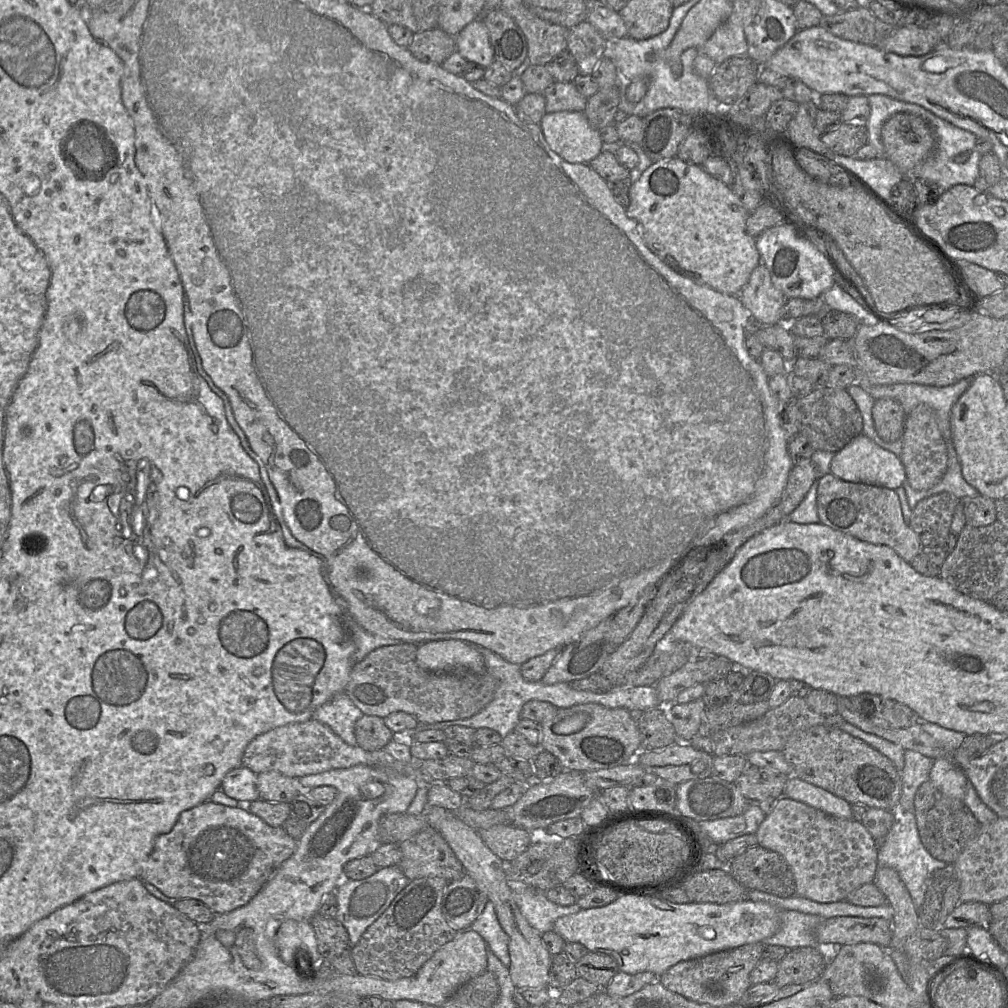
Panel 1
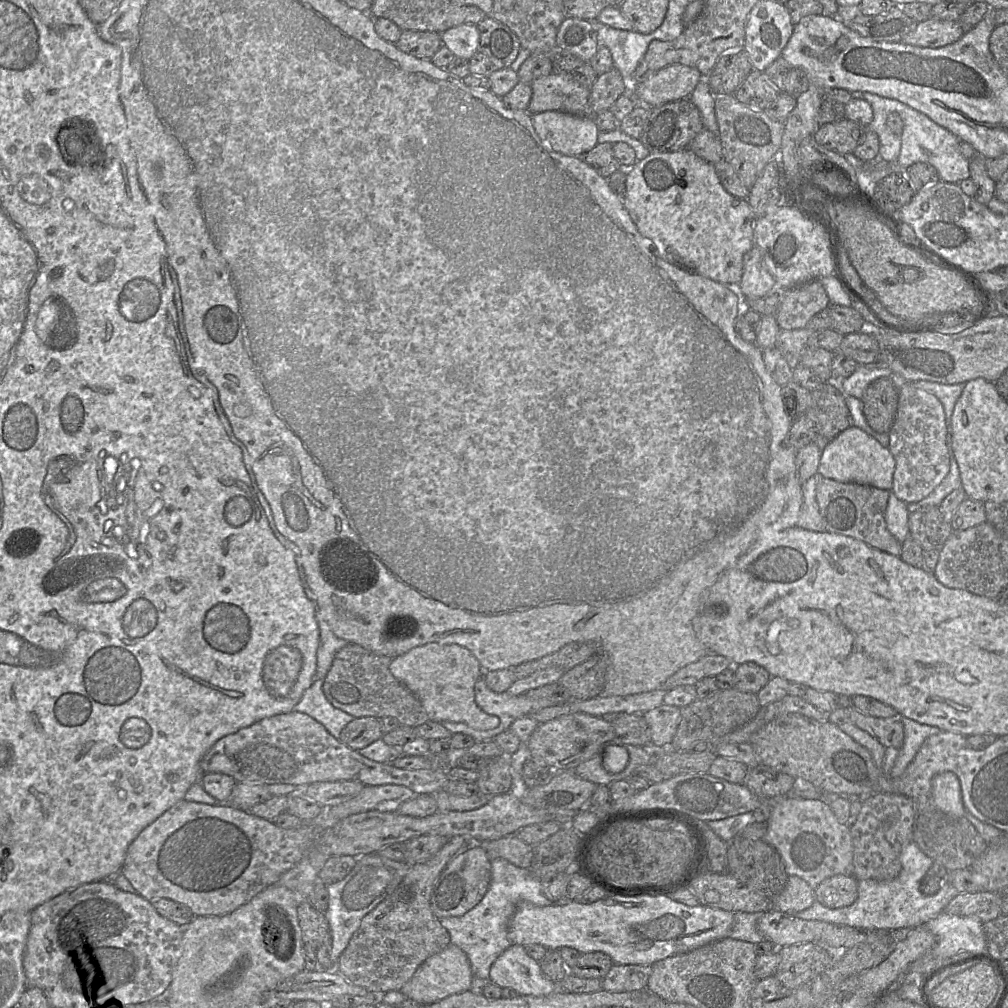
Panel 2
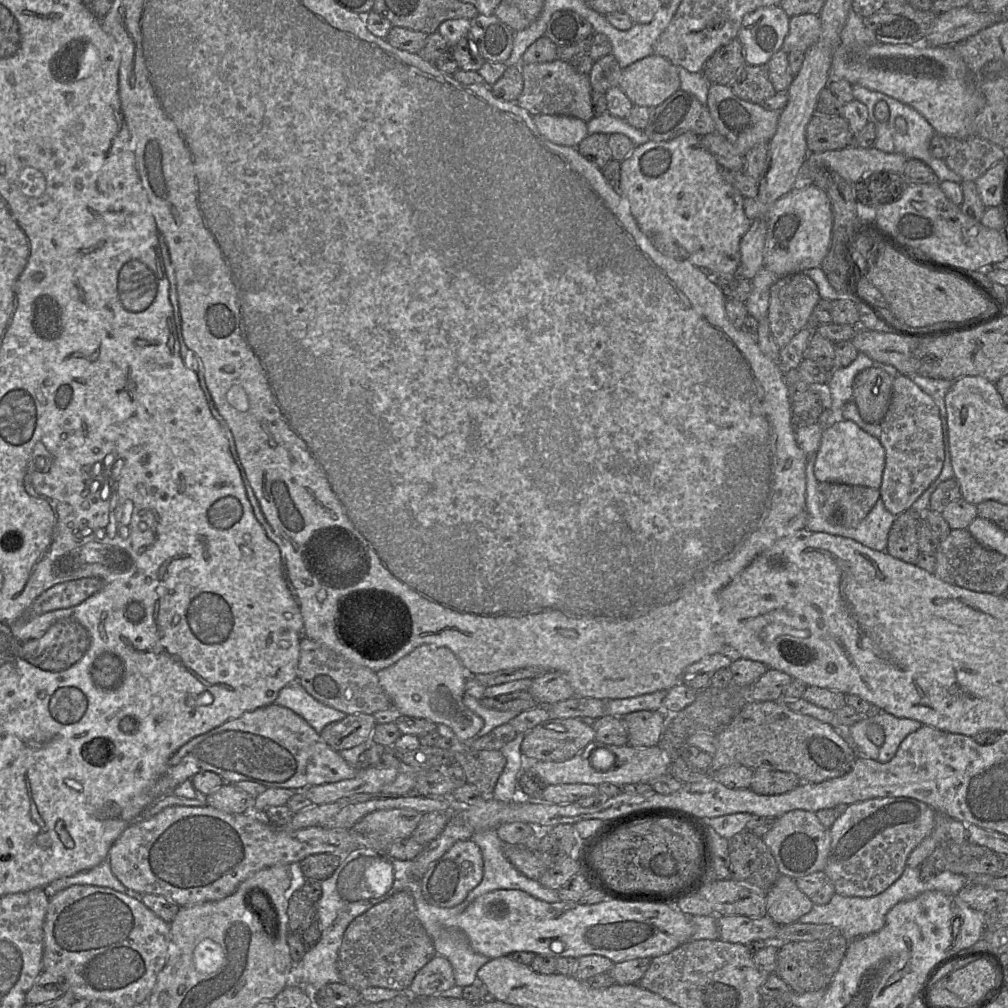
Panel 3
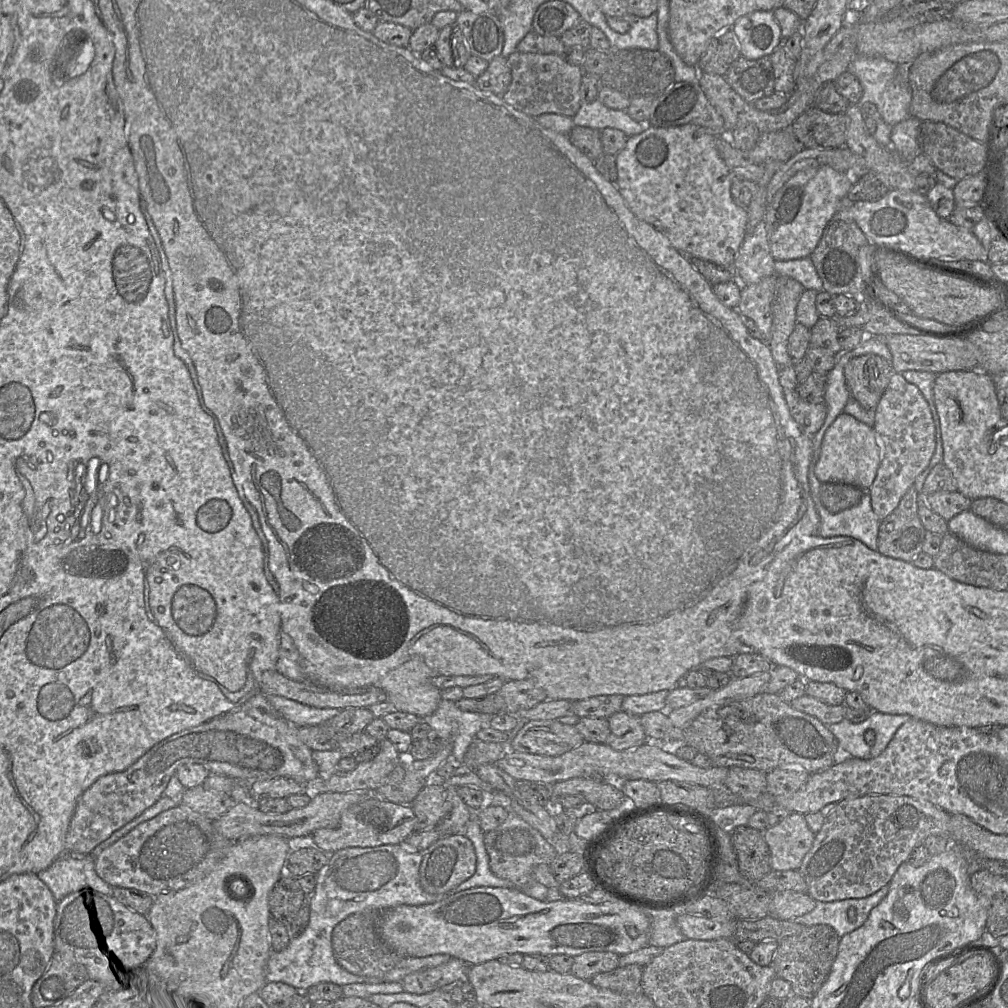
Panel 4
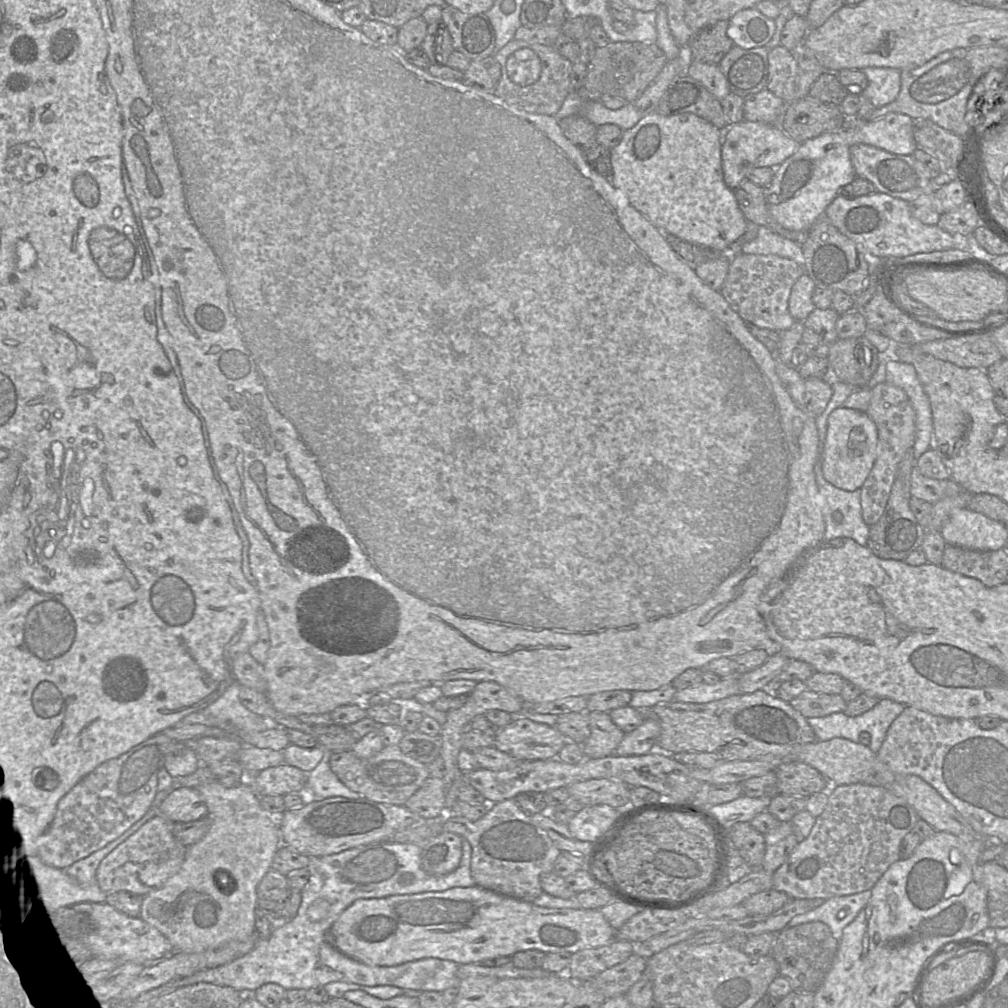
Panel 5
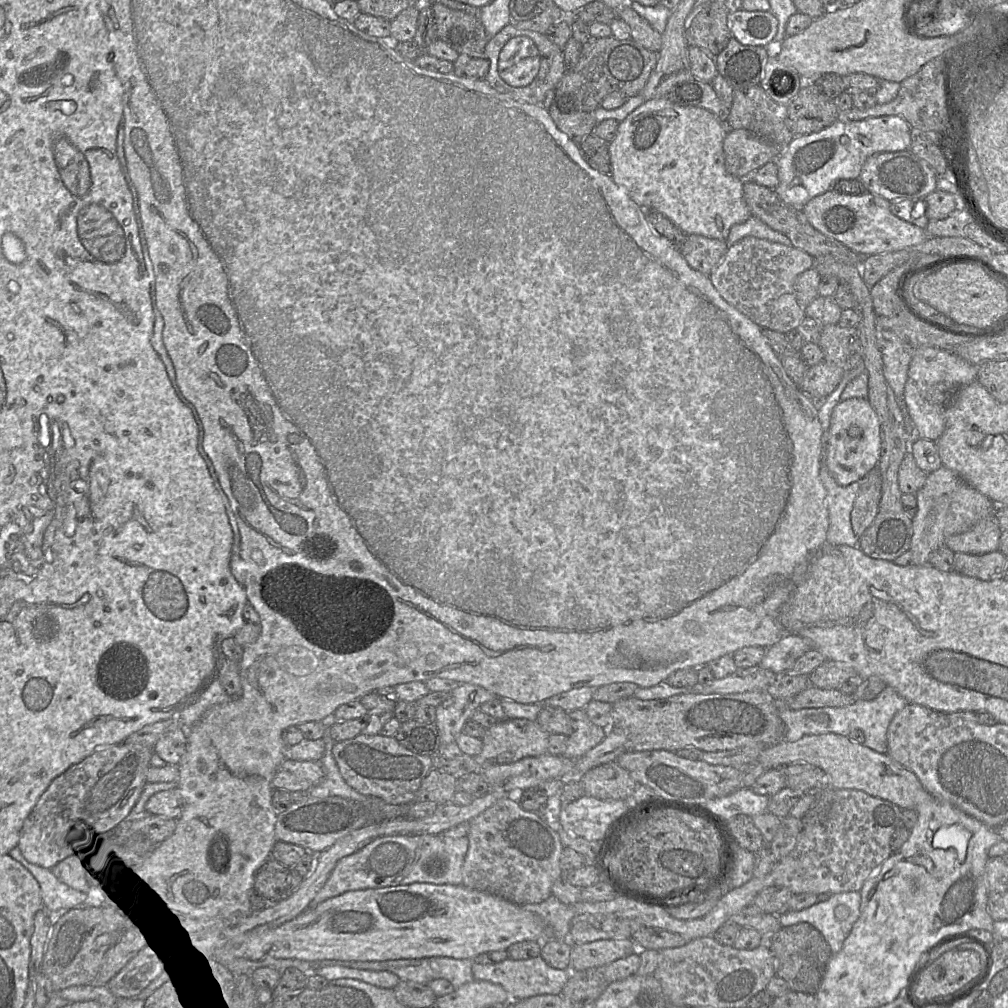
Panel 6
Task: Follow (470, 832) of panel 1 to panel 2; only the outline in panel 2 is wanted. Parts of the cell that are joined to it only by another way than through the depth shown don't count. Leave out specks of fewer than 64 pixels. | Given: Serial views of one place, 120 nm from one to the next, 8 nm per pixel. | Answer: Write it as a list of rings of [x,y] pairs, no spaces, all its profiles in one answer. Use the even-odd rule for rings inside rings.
[[[511,945],[498,956],[491,965],[489,981],[502,989],[513,989],[520,996],[541,997],[559,990],[522,945]]]

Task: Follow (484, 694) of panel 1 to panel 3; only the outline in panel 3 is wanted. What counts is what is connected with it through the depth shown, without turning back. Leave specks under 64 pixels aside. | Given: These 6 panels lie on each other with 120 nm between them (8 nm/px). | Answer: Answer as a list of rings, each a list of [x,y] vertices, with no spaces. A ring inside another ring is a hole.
[[[306,636],[300,640],[297,682],[316,700],[346,715],[374,714],[393,707],[390,698],[379,684],[376,672],[345,659]]]

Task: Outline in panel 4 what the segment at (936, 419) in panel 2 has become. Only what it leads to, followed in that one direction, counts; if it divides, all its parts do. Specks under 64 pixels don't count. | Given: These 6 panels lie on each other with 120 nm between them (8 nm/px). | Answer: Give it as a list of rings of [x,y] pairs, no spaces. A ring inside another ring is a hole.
[[[894,373],[875,409],[874,430],[883,445],[883,457],[869,488],[871,505],[880,520],[885,519],[929,465],[935,452],[935,425],[929,405],[901,373]]]

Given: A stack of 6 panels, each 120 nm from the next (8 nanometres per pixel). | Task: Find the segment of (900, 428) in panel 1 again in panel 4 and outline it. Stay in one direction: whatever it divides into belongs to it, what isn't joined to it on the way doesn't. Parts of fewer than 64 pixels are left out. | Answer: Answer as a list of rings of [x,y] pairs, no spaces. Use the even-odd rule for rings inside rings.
[[[876,354],[854,357],[844,367],[850,396],[867,410],[876,409],[894,373],[891,364]]]

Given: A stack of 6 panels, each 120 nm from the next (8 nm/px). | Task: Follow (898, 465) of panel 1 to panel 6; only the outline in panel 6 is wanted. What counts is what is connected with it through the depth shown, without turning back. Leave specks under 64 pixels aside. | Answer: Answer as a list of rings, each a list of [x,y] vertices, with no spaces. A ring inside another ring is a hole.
[[[850,398],[834,407],[827,436],[827,465],[839,485],[847,486],[859,481],[877,467],[881,445],[880,420],[868,399]]]

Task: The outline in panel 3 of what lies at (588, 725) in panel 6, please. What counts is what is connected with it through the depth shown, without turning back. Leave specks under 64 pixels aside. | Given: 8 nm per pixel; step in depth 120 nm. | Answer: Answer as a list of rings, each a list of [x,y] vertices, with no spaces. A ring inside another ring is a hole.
[[[637,711],[623,716],[628,729],[628,745],[651,747],[660,744],[666,729],[667,715],[663,711]]]

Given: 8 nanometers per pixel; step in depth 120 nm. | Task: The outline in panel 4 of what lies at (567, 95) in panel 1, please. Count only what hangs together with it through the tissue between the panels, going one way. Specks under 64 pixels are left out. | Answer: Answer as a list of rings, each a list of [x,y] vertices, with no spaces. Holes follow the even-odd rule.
[[[515,51],[507,58],[512,80],[502,99],[531,117],[558,114],[574,117],[583,100],[580,95],[584,71],[581,66],[571,65],[560,54],[521,53]]]

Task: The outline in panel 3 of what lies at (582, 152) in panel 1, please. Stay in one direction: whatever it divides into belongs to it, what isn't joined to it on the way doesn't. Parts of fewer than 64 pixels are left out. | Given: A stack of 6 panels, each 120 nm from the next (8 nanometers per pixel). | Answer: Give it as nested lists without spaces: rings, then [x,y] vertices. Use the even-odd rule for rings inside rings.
[[[536,115],[534,123],[539,133],[548,141],[577,148],[589,134],[587,122],[582,119],[562,115]]]

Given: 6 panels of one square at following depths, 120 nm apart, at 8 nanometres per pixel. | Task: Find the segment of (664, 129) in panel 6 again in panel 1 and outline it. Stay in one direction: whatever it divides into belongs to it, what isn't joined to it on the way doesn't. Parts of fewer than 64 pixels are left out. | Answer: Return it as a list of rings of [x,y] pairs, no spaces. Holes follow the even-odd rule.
[[[677,156],[653,163],[635,182],[631,184],[630,205],[626,209],[627,215],[634,219],[641,227],[641,235],[650,252],[657,256],[659,260],[673,267],[672,269],[674,272],[677,269],[677,265],[692,272],[689,274],[688,278],[698,285],[707,285],[714,290],[727,295],[740,295],[742,289],[749,282],[753,270],[762,263],[760,253],[756,247],[756,240],[747,233],[747,219],[749,217],[749,213],[743,207],[732,189],[720,180],[708,174],[701,166],[688,164]]]

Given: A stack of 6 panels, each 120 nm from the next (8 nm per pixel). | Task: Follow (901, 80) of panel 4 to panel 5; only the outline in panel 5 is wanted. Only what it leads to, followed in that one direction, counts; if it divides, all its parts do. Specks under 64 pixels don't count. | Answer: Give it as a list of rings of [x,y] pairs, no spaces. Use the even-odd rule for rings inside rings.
[[[866,67],[861,70],[868,79],[868,86],[860,96],[867,98],[875,108],[893,102],[901,88],[901,70],[887,67]]]

